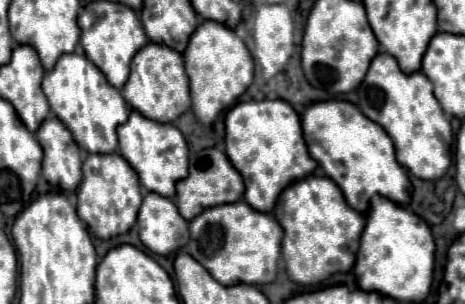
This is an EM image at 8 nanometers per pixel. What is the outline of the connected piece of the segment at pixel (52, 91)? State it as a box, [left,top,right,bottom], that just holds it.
[43,54,129,154]

